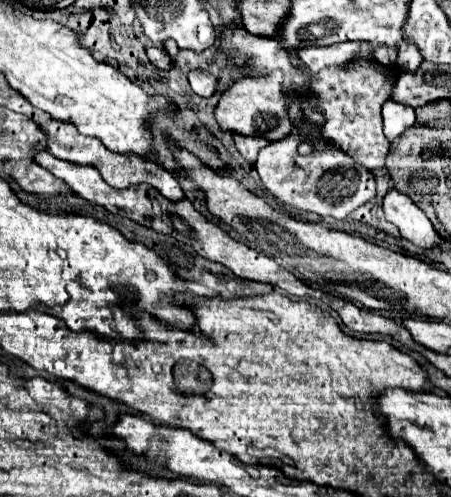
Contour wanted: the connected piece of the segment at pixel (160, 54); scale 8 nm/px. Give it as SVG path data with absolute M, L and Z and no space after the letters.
M148 47L146 55L148 55L150 63L160 71L168 71L172 67L172 61L170 61L166 49L162 49L162 47Z

